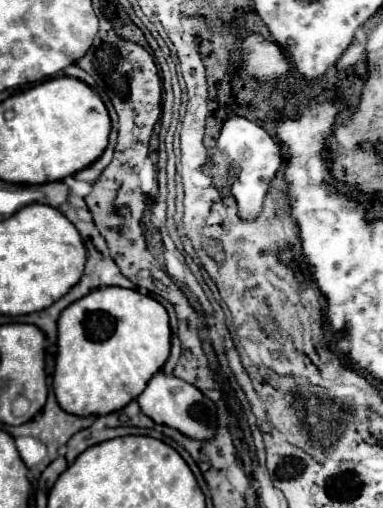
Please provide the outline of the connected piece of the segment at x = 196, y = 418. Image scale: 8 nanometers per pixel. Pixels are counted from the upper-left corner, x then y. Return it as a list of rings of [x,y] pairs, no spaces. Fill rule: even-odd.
[[[158,371],[150,379],[150,383],[142,391],[142,395],[138,397],[138,403],[140,403],[142,413],[148,415],[154,423],[176,429],[190,439],[206,441],[206,439],[214,439],[214,435],[216,435],[216,429],[218,429],[216,403],[212,399],[208,399],[206,395],[202,395],[202,391],[198,391],[198,387],[194,387],[174,375],[166,375],[166,373]]]

